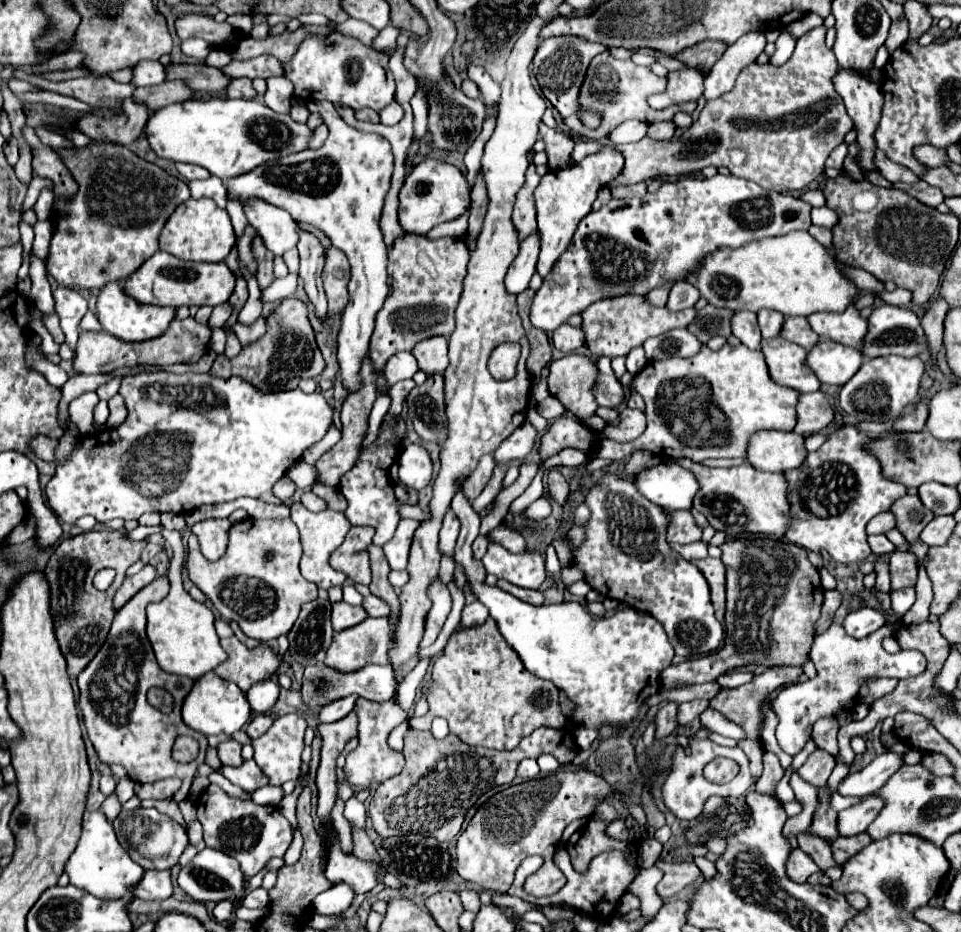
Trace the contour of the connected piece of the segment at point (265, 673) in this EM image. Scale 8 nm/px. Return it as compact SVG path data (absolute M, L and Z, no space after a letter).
M229 637L221 639L221 645L227 651L229 659L219 665L215 673L225 681L233 681L243 691L247 691L257 681L269 679L283 663L283 659L265 643L247 649L237 637Z

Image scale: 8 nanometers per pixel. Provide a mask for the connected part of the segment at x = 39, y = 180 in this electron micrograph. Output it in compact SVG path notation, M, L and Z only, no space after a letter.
M34 176L28 185L27 193L23 202L23 211L33 207L42 189L54 189L54 184L47 178Z

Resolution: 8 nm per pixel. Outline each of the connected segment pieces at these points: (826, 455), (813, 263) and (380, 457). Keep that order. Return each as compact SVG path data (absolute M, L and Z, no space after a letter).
M849 419L817 451L809 453L799 469L785 473L793 517L785 535L787 541L809 551L827 551L841 563L865 561L871 555L865 533L867 523L875 515L889 511L907 493L907 487L883 477L881 463L865 449L869 441L869 433L861 431L857 421Z
M807 231L753 241L739 249L719 249L705 259L701 271L689 279L715 307L731 311L773 309L785 317L809 317L811 313L843 313L859 295L859 287L837 267L827 249Z
M401 419L397 423L397 433L399 433L399 441L391 445L383 445L379 449L371 445L367 451L361 451L353 469L347 471L339 483L340 492L349 503L344 512L345 517L351 521L351 525L375 527L373 545L385 545L393 537L395 527L399 523L397 509L401 503L409 503L409 505L417 503L417 491L403 485L397 477L397 461L399 461L399 453L403 447L401 443L405 437L405 423Z

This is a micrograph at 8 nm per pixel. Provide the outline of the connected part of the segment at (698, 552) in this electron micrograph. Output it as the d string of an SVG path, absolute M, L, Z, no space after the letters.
M695 541L689 545L673 545L669 543L673 551L677 551L683 559L705 559L707 557L707 543L705 541Z

